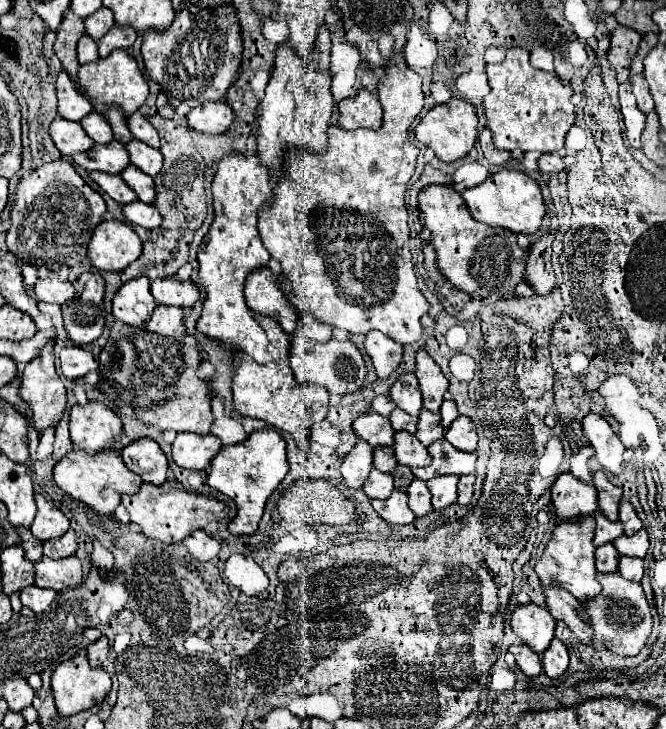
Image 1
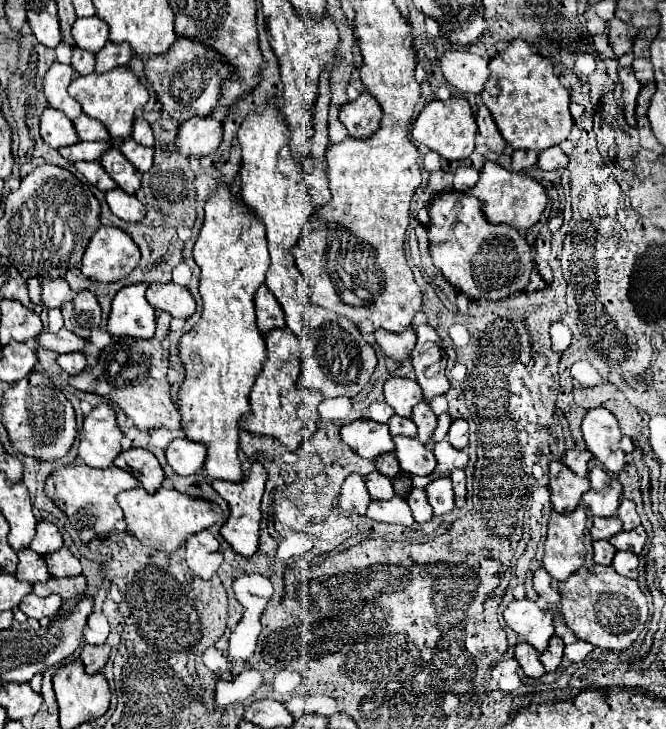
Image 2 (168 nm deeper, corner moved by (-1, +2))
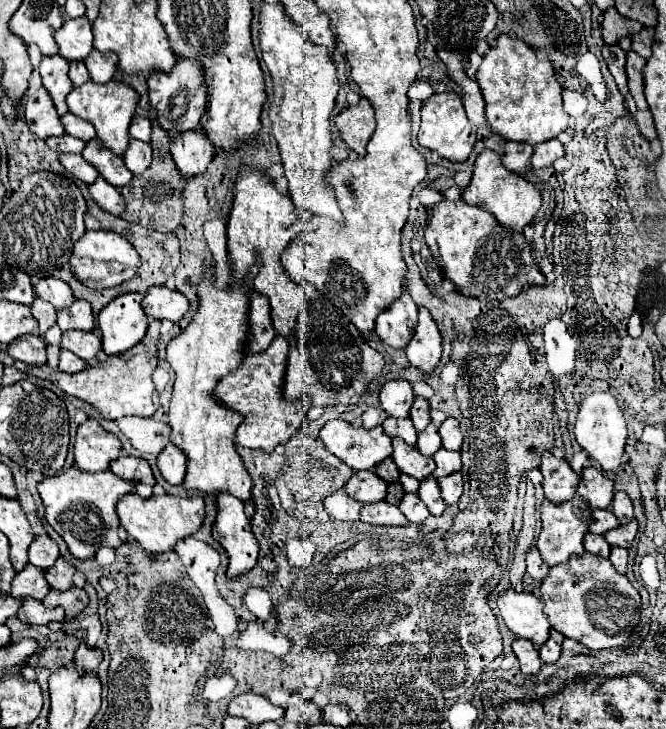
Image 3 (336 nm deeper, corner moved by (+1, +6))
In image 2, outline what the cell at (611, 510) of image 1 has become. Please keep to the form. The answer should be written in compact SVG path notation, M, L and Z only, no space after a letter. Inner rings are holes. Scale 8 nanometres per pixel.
M594 467L588 473L588 479L590 479L590 489L582 495L582 501L590 507L594 515L614 517L622 495L620 481L600 467Z

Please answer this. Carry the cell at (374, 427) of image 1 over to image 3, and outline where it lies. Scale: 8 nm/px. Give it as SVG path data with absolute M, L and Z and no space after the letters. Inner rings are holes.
M328 421L320 431L320 439L330 453L356 471L372 469L392 455L392 441L380 425L364 429L346 421Z

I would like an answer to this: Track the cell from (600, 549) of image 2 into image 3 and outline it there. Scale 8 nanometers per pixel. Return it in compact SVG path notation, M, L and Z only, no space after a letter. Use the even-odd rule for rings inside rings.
M588 533L584 537L584 547L588 553L594 553L598 557L608 557L610 555L610 545L606 543L604 535L594 535L594 533Z

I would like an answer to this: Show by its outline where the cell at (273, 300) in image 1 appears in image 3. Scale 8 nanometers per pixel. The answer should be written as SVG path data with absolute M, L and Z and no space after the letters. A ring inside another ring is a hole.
M250 295L250 327L254 331L254 339L250 341L250 353L260 353L270 347L272 339L276 337L272 319L270 319L270 303L266 295Z

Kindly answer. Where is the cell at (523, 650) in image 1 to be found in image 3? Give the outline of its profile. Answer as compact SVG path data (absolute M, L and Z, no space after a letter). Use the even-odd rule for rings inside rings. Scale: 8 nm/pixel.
M516 639L512 643L512 649L514 649L514 653L516 653L518 661L520 661L522 673L528 675L528 677L538 675L538 671L542 667L542 661L540 661L540 655L538 655L536 647L530 641L526 641L526 639Z

